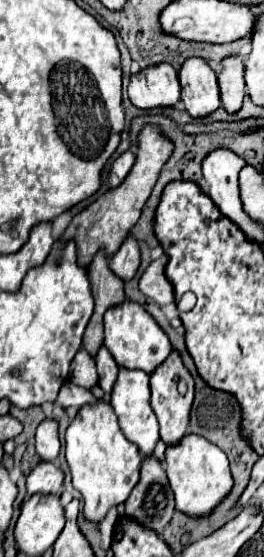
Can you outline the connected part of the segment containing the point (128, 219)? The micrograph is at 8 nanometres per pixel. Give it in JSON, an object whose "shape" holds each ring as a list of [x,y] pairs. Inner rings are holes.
{"shape":[[[146,126],[140,134],[136,164],[130,170],[128,178],[122,182],[122,186],[118,186],[116,190],[108,190],[104,196],[94,200],[94,204],[90,204],[86,210],[76,214],[72,218],[72,222],[68,224],[68,228],[64,230],[64,234],[60,236],[62,242],[70,242],[70,240],[76,242],[80,266],[88,268],[98,250],[104,250],[106,258],[112,258],[116,254],[116,250],[120,248],[124,238],[130,234],[130,230],[138,222],[142,206],[146,204],[146,200],[158,180],[158,174],[160,174],[162,166],[166,164],[166,160],[170,158],[170,154],[172,154],[172,144],[158,132],[158,128]]]}

